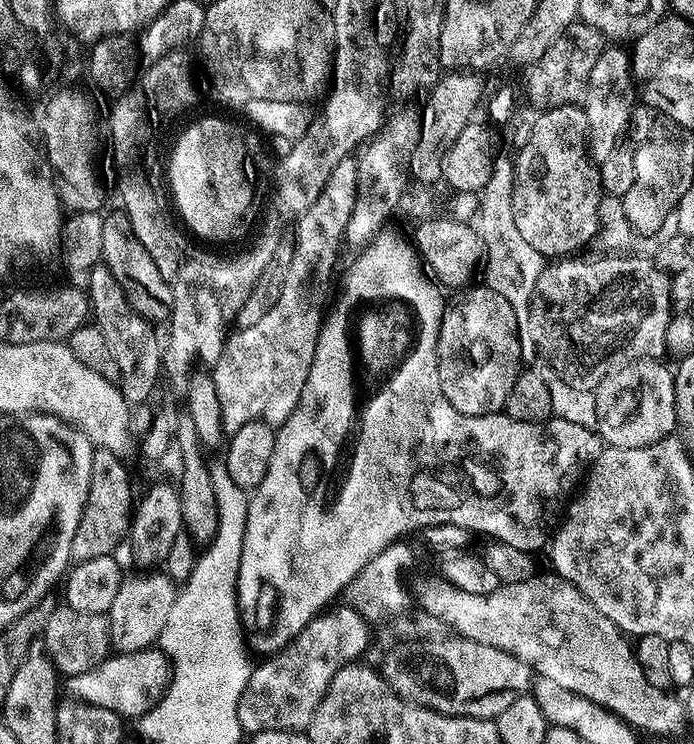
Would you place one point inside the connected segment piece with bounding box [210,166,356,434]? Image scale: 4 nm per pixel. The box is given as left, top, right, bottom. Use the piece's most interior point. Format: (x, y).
(261, 370)

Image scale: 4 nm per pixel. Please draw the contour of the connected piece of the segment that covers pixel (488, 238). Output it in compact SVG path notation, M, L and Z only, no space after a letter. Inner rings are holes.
M500 170L493 171L492 177L486 182L480 198L480 224L478 231L484 241L484 258L482 261L483 283L494 294L502 294L506 302L510 302L510 310L518 318L528 315L528 307L534 294L534 286L538 282L538 274L546 267L546 257L534 250L522 234L518 234L518 226L514 226L512 214L512 183L507 175Z

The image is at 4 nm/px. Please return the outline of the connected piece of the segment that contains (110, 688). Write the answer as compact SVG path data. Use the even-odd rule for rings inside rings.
M155 647L130 654L112 654L108 659L77 676L67 677L69 697L81 704L100 706L102 710L114 710L122 718L139 718L156 705L168 687L170 661Z

